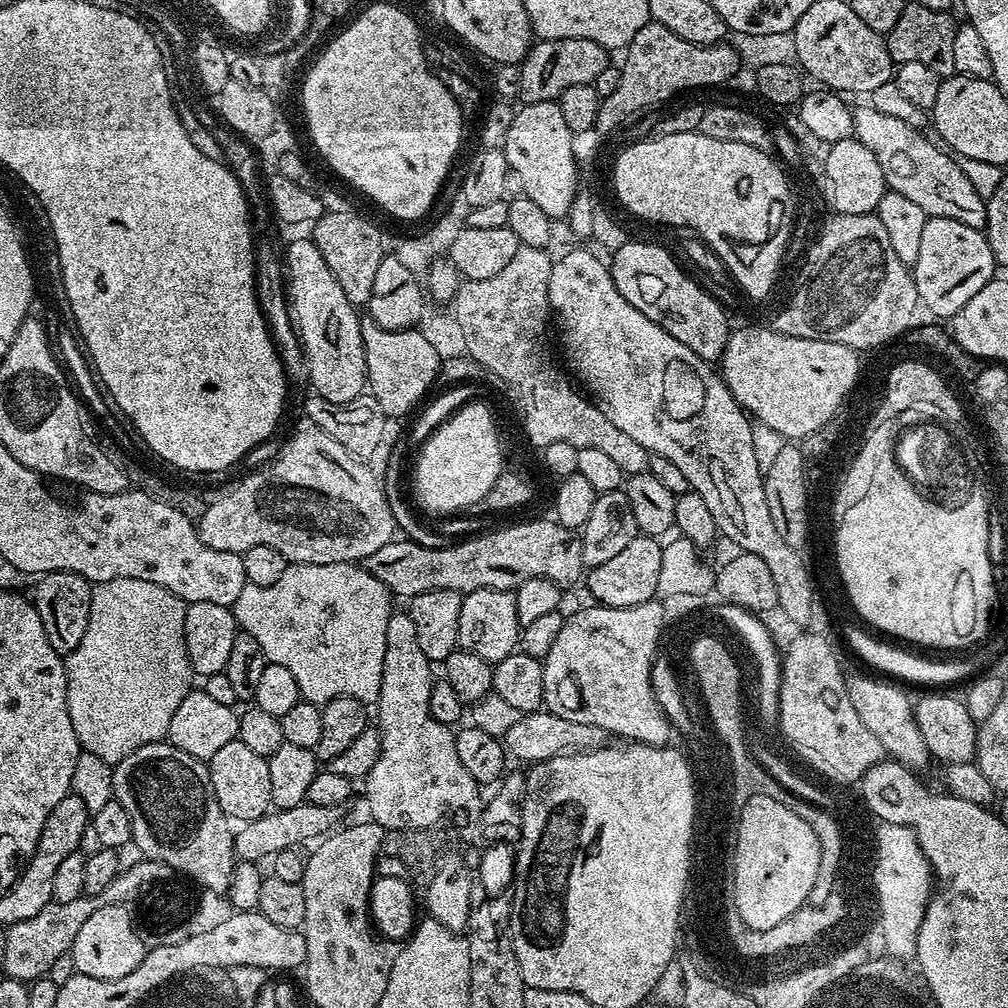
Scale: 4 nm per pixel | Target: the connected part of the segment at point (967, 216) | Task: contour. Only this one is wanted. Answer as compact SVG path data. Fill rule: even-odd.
M871 104L853 109L853 135L875 154L882 169L885 187L915 202L926 215L954 218L971 228L983 229L988 210L987 201L967 181L955 157L924 136L924 132L908 123L874 110Z

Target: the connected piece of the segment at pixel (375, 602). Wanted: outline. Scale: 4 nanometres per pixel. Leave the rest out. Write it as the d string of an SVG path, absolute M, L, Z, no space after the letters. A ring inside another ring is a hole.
M289 563L288 569L274 582L274 586L245 584L236 603L231 605L236 623L262 646L265 661L286 666L298 681L301 697L323 706L334 698L358 698L366 706L379 701L382 690L382 670L386 654L386 626L390 615L390 593L378 582L367 567L350 564Z

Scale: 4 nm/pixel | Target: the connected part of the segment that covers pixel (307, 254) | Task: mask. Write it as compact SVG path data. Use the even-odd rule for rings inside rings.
M311 239L296 240L289 246L288 252L286 248L286 283L288 286L288 302L293 321L296 325L296 331L300 338L300 347L304 349L304 358L306 361L307 379L312 379L315 395L326 398L330 402L338 402L345 404L351 400L359 400L366 388L368 379L368 371L366 370L366 358L364 357L364 347L362 346L362 334L360 333L361 317L356 316L357 309L346 298L346 294L342 294L342 286L338 286L338 278L334 278L334 274L330 274L330 266L326 266L326 258L322 258L322 254L318 254L318 246L312 244Z

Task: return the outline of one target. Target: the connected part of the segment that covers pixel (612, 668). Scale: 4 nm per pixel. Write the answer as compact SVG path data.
M653 598L629 608L591 607L565 619L554 646L550 646L550 654L542 661L547 711L558 714L558 718L566 718L566 722L586 722L586 726L598 726L613 737L620 736L616 738L628 742L667 745L669 719L660 708L652 688L652 665L666 628L663 603Z

